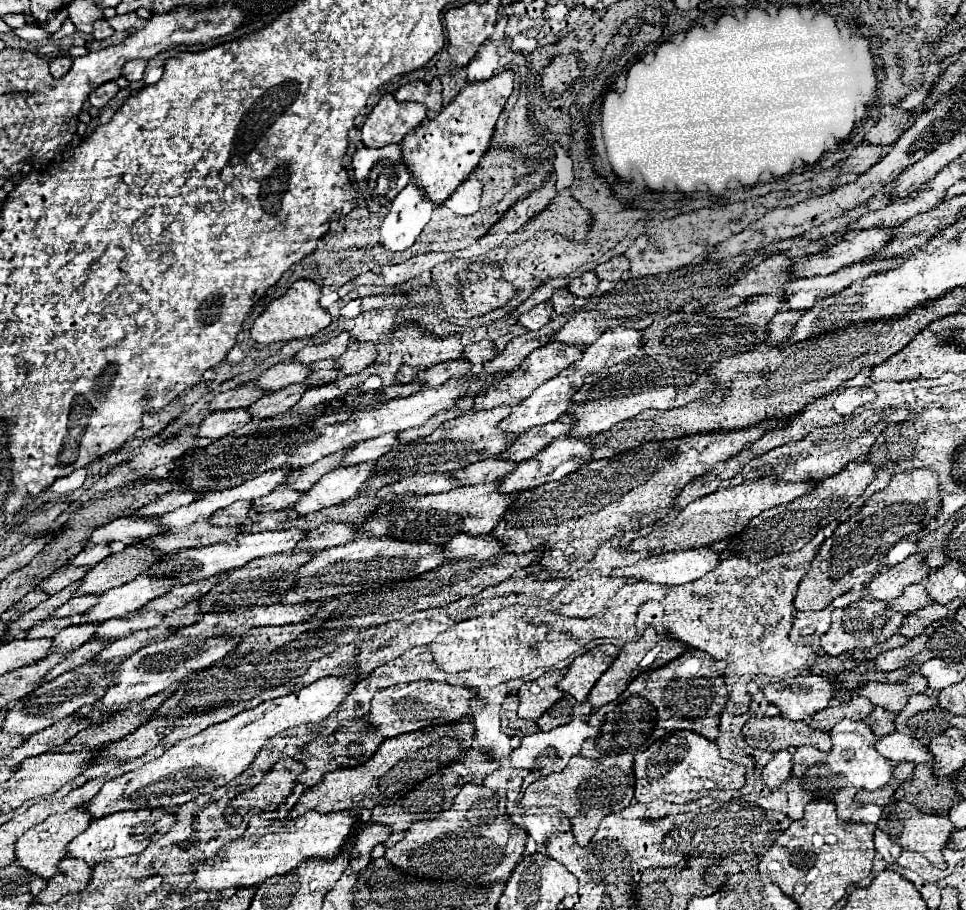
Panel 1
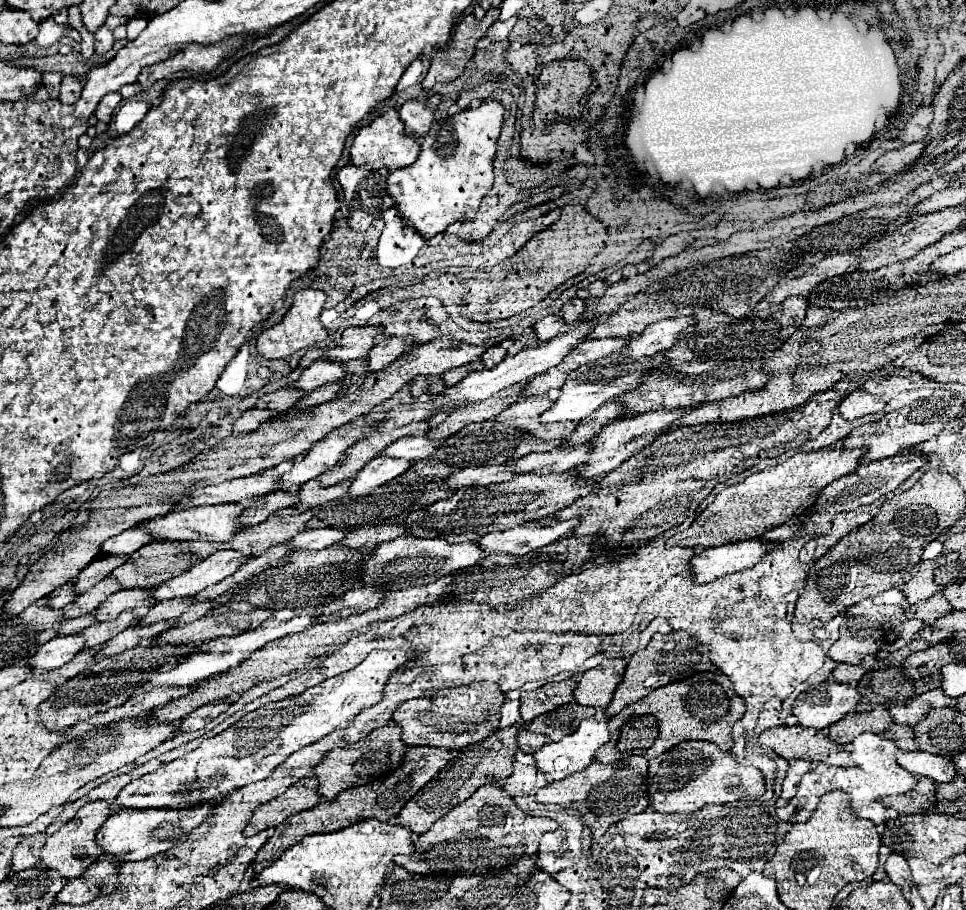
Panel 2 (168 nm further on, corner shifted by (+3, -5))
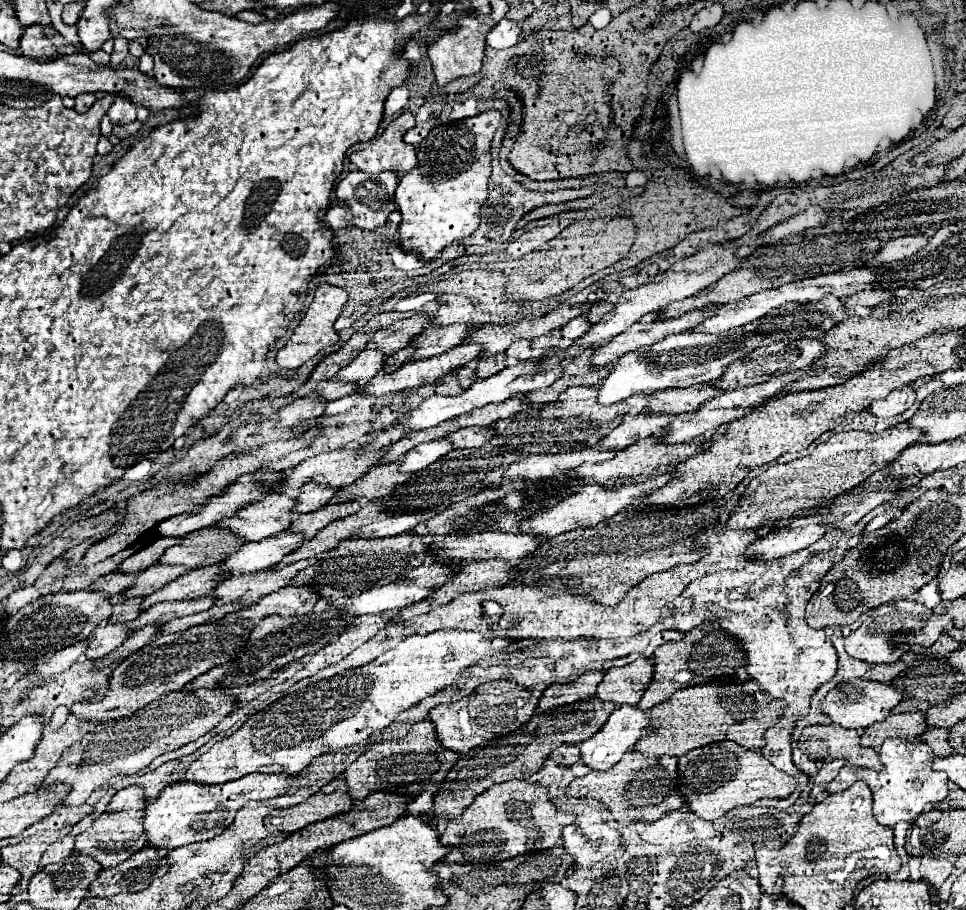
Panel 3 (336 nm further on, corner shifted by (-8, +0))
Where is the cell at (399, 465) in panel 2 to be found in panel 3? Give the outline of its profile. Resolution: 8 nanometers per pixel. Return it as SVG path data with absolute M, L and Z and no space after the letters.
M437 440L437 442L425 442L415 448L411 448L405 458L399 462L399 472L417 472L427 468L431 462L443 458L453 446L447 440Z

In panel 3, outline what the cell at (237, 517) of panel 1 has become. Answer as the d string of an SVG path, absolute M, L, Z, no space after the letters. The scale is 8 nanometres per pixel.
M307 484L303 486L303 492L297 496L295 506L291 508L291 514L305 514L305 512L315 512L321 506L325 506L331 498L333 498L335 490L329 486L315 486L315 484Z

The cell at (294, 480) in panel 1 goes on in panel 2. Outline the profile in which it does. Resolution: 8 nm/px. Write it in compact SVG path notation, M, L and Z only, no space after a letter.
M418 421L418 423L410 423L404 425L404 429L392 429L392 433L372 433L366 439L358 441L354 447L350 447L344 453L344 459L340 461L340 465L336 465L334 469L328 469L324 475L320 475L318 479L322 481L322 485L336 485L344 479L354 477L368 461L372 461L374 457L378 457L392 441L398 441L400 437L410 437L410 435L418 435L418 433L426 433L434 427L434 421Z

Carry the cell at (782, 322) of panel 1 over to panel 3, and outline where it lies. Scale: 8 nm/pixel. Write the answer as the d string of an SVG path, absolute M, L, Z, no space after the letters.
M877 288L877 290L863 290L863 292L857 292L849 298L843 300L843 306L845 306L845 312L849 316L867 316L871 306L875 304L881 304L885 300L889 300L892 297L899 297L895 292L890 290L883 290L883 288Z

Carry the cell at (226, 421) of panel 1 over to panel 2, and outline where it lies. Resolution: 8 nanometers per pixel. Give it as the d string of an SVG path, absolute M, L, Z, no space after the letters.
M250 409L246 411L236 423L234 423L234 431L240 431L240 433L250 433L250 431L256 431L260 423L266 423L268 419L274 419L278 417L280 413L278 411L268 411L268 409Z

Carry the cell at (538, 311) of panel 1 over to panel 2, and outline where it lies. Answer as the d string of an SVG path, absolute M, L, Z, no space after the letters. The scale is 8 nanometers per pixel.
M550 315L550 317L540 319L540 321L534 325L534 331L536 331L536 337L538 337L540 341L550 341L552 337L556 337L558 333L564 331L564 325L566 325L566 323L564 323L562 317Z

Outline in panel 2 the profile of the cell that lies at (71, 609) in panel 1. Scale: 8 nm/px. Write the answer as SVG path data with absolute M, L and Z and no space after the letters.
M148 587L140 589L122 589L108 597L108 601L96 609L96 619L98 621L112 621L116 619L122 611L126 609L136 609L136 607L154 607L158 601L148 601Z

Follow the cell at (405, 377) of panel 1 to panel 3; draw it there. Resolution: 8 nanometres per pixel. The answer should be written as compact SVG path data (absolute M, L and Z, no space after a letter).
M447 374L447 376L443 376L443 378L439 378L439 380L435 382L435 394L455 396L455 394L459 394L459 392L463 392L463 388L459 386L457 376L453 376L453 374Z

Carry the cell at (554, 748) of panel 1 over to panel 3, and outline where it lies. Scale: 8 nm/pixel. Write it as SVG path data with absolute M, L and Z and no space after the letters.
M619 706L611 712L609 720L601 726L601 730L597 734L593 734L591 738L583 740L583 744L579 742L577 748L581 752L581 762L593 770L609 770L613 764L617 764L621 760L621 756L645 734L643 728L649 726L649 716L647 712L635 708L635 706Z

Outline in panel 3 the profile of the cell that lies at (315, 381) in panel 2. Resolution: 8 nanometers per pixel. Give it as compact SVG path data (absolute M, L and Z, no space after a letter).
M363 350L357 354L357 358L343 366L337 374L335 374L335 380L341 380L341 382L367 382L369 378L377 376L377 372L381 370L381 364L385 362L385 354L379 352L379 350Z

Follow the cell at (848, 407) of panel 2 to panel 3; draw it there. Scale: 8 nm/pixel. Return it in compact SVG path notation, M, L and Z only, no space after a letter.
M899 388L895 392L891 392L887 398L875 400L875 404L871 404L867 410L873 416L891 418L897 414L903 414L907 408L911 408L913 402L915 402L915 390L913 388Z

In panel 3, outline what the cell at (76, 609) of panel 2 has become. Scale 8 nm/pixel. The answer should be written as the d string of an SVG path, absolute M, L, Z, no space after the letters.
M155 564L151 568L145 568L143 572L139 572L135 576L133 586L123 590L121 596L123 598L141 598L141 596L147 596L147 594L155 592L157 588L161 588L163 584L179 578L183 572L185 572L185 568L179 568L179 566L161 566L161 564Z

